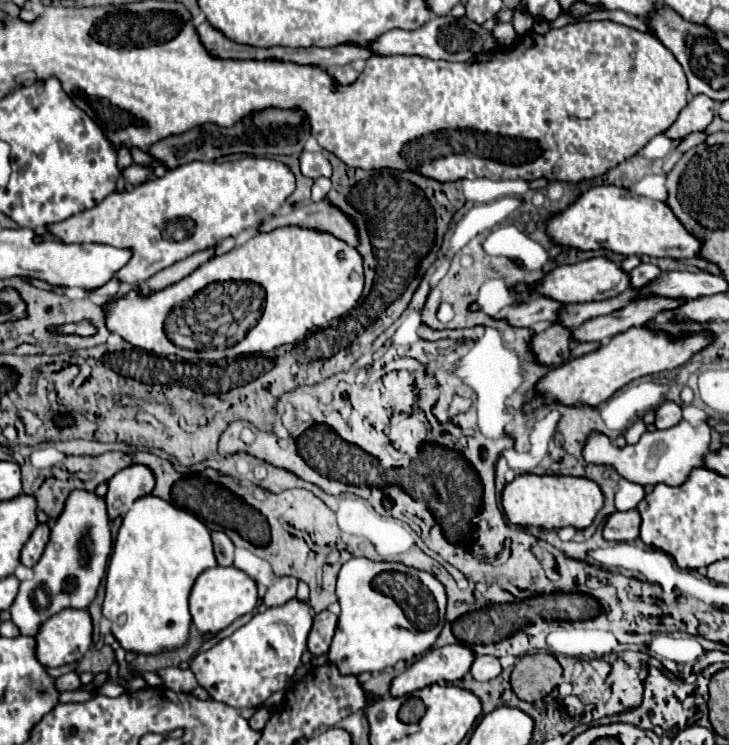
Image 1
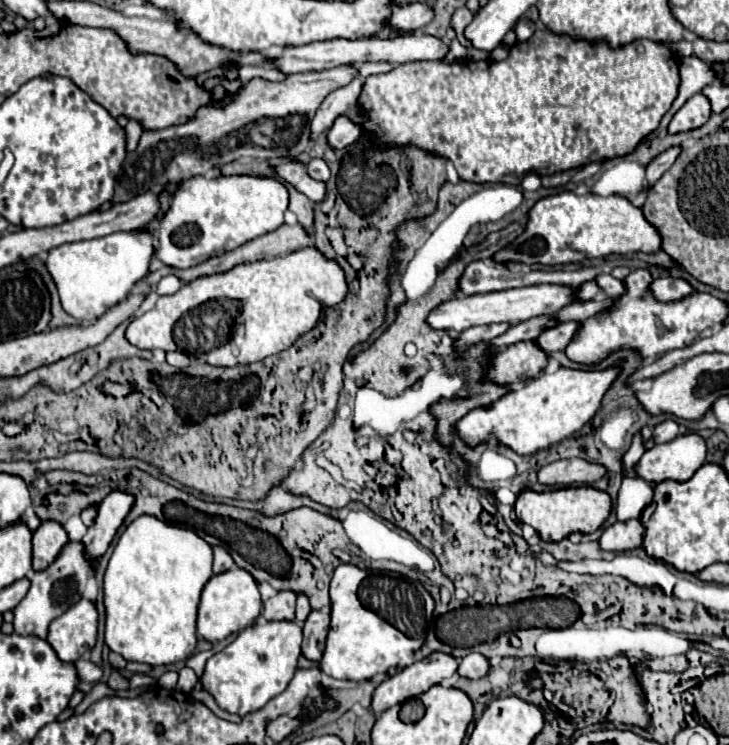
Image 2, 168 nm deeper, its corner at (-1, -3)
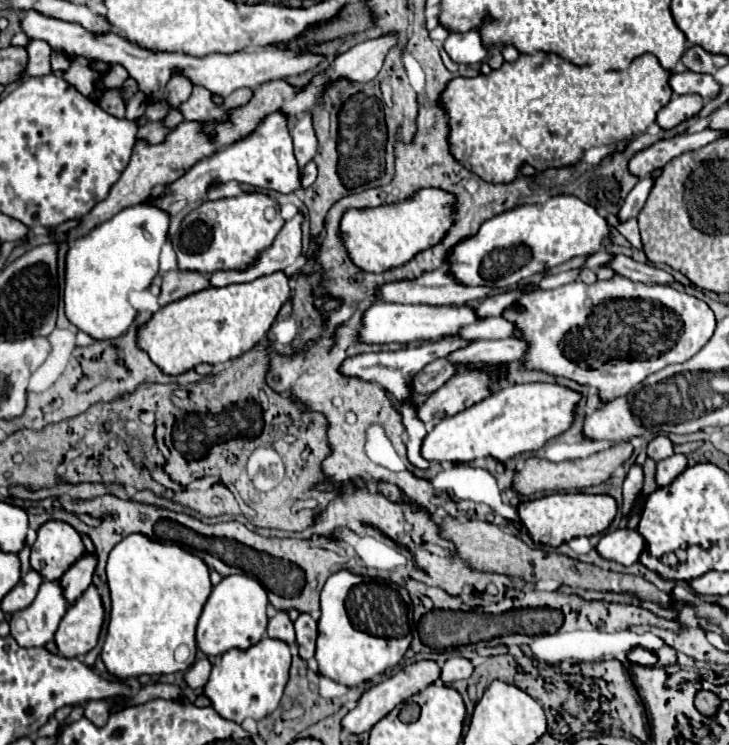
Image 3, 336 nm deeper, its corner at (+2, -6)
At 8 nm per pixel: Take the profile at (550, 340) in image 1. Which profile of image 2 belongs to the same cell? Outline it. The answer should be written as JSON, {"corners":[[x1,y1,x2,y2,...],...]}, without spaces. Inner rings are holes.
{"corners":[[535,340,517,342,493,354,487,376,499,384,511,386,517,380,527,380,537,376,547,366,547,362,549,356,545,354,545,350,537,346]]}

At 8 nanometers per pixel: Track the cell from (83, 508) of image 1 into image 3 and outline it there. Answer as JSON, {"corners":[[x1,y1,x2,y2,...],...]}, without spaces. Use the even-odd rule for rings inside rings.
{"corners":[[44,581,34,603,12,615,10,635,20,647,42,647,54,639,66,607,58,581]]}

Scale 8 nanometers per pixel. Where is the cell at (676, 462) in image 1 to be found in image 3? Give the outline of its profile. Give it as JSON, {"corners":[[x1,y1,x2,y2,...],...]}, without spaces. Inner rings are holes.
{"corners":[[672,455,664,461,658,463,658,469,656,469,656,483,660,487,666,487,670,485,682,471,686,469,686,457,684,455]]}

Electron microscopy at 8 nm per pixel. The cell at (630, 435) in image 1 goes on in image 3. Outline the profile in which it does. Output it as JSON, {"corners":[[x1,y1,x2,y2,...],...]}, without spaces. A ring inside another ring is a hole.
{"corners":[[632,465,632,469,628,471,628,477,624,481,624,507,622,507,622,515,624,517,628,517,632,513,636,497,640,495,640,489,642,489,642,481,644,481,642,467]]}

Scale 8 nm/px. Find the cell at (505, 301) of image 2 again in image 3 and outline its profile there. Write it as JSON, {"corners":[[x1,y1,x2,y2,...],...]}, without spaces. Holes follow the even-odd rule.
{"corners":[[374,301,370,309,364,311,358,331,360,343,388,345,388,343,414,343,414,341,434,341,458,329,476,323,478,317,470,307,430,307,430,305,402,305,402,303,382,303]]}

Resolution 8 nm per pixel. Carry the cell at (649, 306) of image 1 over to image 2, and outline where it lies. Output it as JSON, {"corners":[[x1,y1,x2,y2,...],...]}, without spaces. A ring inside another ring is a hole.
{"corners":[[565,322,559,324,547,332,543,332,537,338,539,348,543,348,545,352,557,352,557,350,565,350,565,346,569,346,569,342,575,338,577,330,581,328,579,322]]}

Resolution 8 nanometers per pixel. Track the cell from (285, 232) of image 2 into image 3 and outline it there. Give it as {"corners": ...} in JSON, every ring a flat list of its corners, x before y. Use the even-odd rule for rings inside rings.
{"corners":[[168,271,162,277,162,291,158,295,160,307,178,301,186,295,198,293,208,287,208,279,202,273,196,271]]}

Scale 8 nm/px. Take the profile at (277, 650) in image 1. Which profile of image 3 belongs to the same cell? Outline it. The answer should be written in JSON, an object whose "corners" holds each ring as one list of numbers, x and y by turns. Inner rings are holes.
{"corners":[[264,637,248,651,230,649,220,657,220,663,212,667,204,695,210,699,212,707,228,721,242,723,246,717,260,721,262,717,266,717,266,713,272,713,278,707,284,685,288,681,290,661,290,647,284,641,270,637]]}

